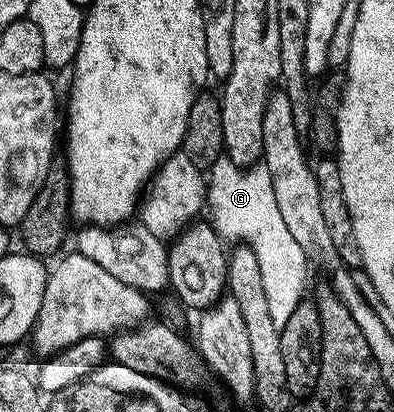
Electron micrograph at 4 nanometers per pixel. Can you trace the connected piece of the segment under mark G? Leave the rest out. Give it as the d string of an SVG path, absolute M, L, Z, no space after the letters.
M220 158L209 170L206 202L209 209L211 205L209 219L219 238L224 241L235 239L233 241L246 244L257 255L266 300L269 301L269 317L282 329L299 303L304 302L303 290L307 287L309 264L301 245L297 245L293 233L289 233L281 209L277 209L269 169L262 165L244 169L231 159Z

